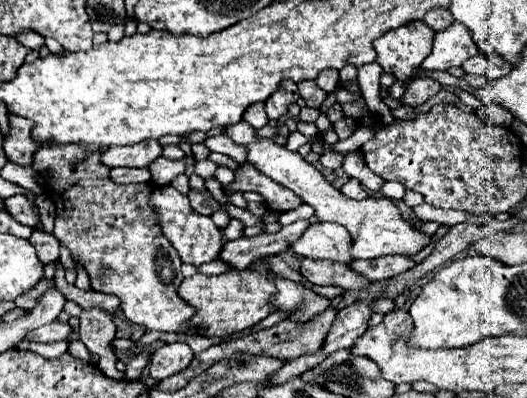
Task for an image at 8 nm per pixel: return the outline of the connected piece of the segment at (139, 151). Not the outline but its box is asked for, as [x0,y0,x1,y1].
[102,141,162,167]

